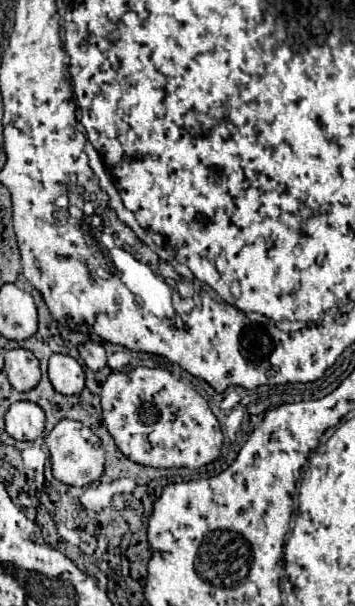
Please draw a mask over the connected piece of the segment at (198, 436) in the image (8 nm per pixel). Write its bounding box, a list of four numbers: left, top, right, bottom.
[101,368,223,468]

